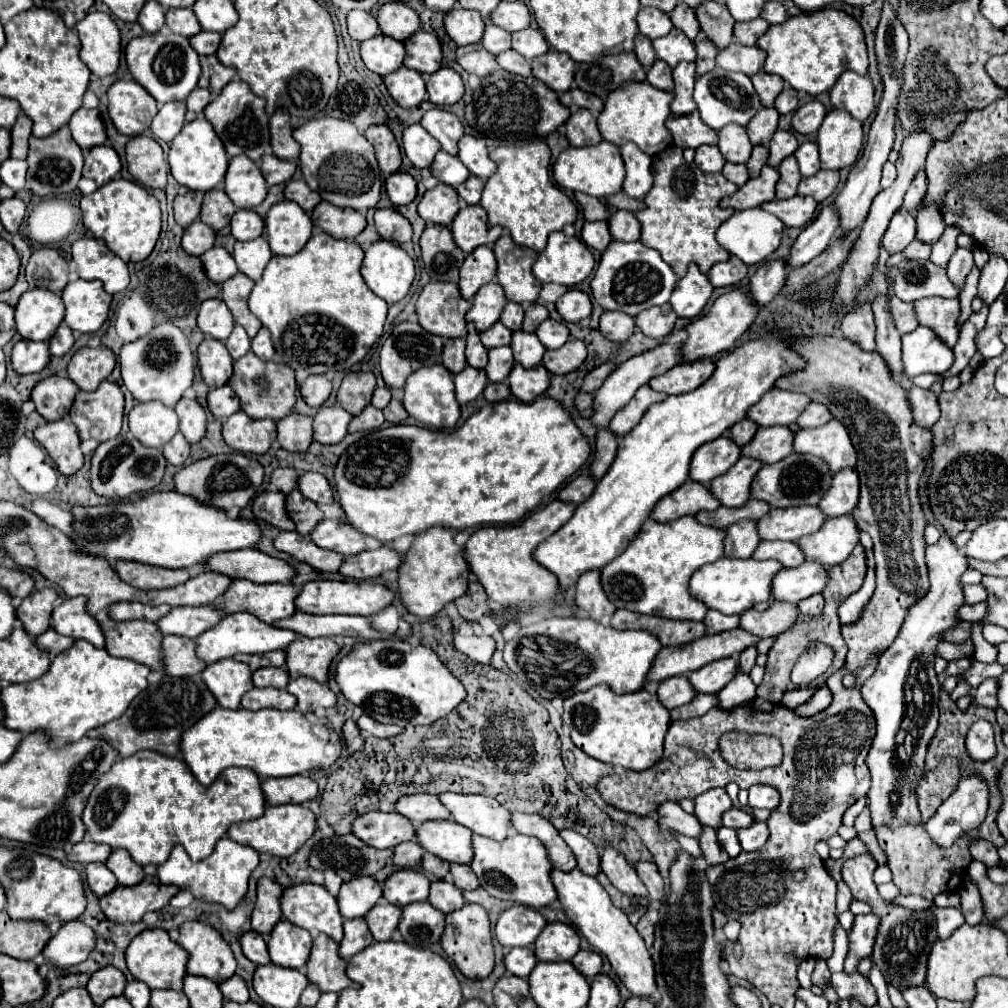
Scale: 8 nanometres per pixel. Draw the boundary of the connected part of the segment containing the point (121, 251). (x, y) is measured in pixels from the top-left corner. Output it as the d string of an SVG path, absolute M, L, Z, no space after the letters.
M113 179L111 183L95 189L81 199L83 225L107 243L107 247L119 255L125 263L145 261L161 233L161 209L159 201L143 185L127 179Z

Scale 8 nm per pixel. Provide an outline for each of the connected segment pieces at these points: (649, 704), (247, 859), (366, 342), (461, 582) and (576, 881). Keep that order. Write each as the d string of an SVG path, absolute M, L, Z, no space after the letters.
M597 685L565 699L563 723L571 727L571 741L589 757L601 763L643 771L661 759L671 717L669 711L661 707L657 695L645 689L617 695L607 685Z
M223 837L217 841L215 845L215 851L199 861L199 863L193 863L189 859L189 855L185 853L185 849L181 847L173 847L169 859L157 867L157 877L161 883L165 885L177 885L179 889L185 889L189 891L195 899L199 901L207 901L207 903L219 903L223 905L225 909L233 911L235 905L243 899L243 895L247 893L247 883L249 883L249 877L253 873L253 869L259 865L259 853L253 851L251 847L245 847L245 845L239 845L239 843L233 843L231 839Z
M315 233L307 245L293 257L271 257L263 277L255 283L249 295L251 313L271 331L271 339L281 361L293 371L327 373L347 371L359 363L381 337L387 319L387 303L365 285L359 269L363 263L363 249L355 241L337 241L329 235Z
M433 527L425 533L419 533L403 557L397 573L401 603L407 613L419 619L431 619L443 609L445 603L465 595L469 583L469 569L463 557L463 547L453 541L453 531L445 527Z
M553 869L551 881L555 885L557 899L565 907L567 919L583 933L583 937L589 941L593 949L597 949L601 955L609 959L613 971L623 981L623 985L637 997L651 997L651 993L655 991L655 969L651 955L637 929L629 923L627 915L611 903L601 883L595 877L585 875L581 869L567 873Z

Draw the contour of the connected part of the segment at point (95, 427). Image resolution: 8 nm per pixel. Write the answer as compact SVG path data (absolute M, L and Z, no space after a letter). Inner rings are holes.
M103 381L99 389L93 393L79 391L69 417L79 429L81 439L97 439L99 443L103 443L117 437L121 431L121 421L123 421L123 393L119 385L113 381Z

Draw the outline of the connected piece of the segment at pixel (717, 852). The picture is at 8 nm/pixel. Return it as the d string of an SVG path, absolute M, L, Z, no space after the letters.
M701 825L701 839L699 839L703 857L707 861L707 865L717 865L717 863L725 863L725 859L729 859L729 855L725 855L725 849L721 847L715 829L709 829L705 825Z

